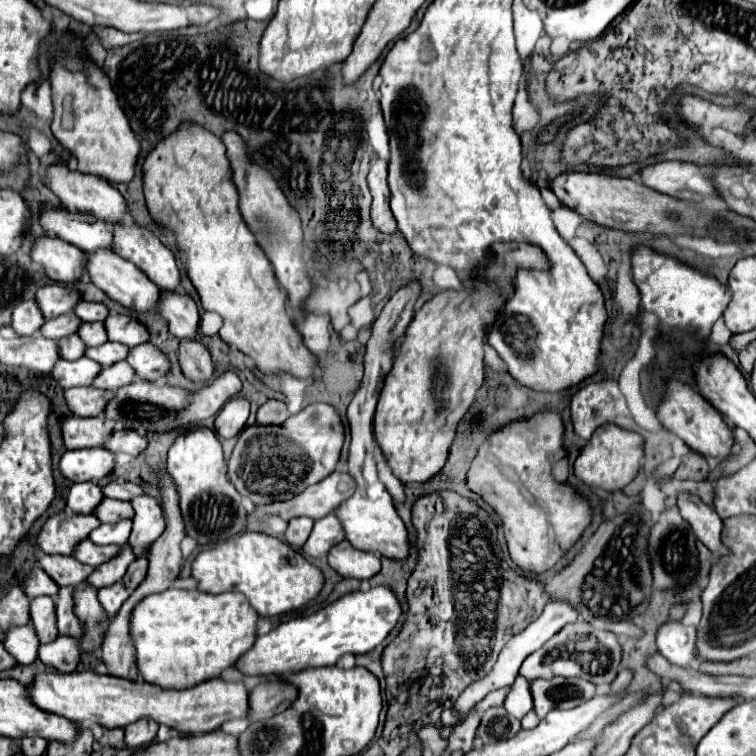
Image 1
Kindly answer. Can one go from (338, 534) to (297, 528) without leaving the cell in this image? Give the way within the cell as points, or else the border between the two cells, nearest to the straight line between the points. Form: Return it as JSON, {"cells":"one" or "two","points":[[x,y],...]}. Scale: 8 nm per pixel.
{"cells":"two","points":[[301,552],[302,545],[304,545],[304,543],[308,540],[308,537],[312,532],[315,520]]}

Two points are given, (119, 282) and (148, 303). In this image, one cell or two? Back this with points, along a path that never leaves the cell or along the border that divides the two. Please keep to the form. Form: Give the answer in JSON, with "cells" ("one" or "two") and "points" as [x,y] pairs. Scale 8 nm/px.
{"cells":"one","points":[[137,287]]}

